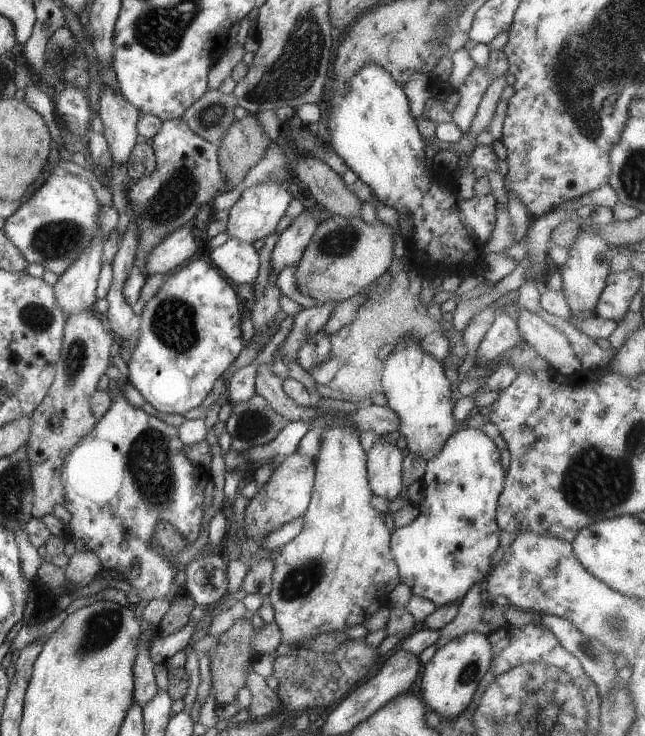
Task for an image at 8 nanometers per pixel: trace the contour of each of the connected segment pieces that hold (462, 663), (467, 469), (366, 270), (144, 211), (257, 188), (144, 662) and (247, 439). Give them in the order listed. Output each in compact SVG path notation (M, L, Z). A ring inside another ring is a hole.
M465 632L451 642L436 648L433 656L421 664L422 674L419 680L419 692L425 706L437 713L441 718L452 719L465 710L479 680L485 676L491 662L491 646L487 635L478 632Z
M463 427L457 430L441 452L425 464L422 477L423 498L419 514L407 526L395 527L390 532L389 550L397 566L399 583L409 587L410 594L432 602L436 607L457 603L467 590L486 579L491 556L499 546L501 530L496 524L497 499L503 488L505 468L501 466L500 452L481 429Z
M332 215L317 224L294 272L295 286L303 296L319 302L340 302L369 286L393 258L393 228L377 219L367 224L361 217Z
M180 118L162 121L150 146L154 150L155 168L153 172L139 178L130 188L124 190L128 205L133 206L130 208L130 216L135 218L135 224L137 224L137 248L135 248L132 270L143 274L144 277L147 276L147 272L143 266L145 266L145 256L149 254L149 250L155 248L167 234L171 234L176 228L195 219L200 206L216 203L218 195L222 192L221 188L225 188L225 178L219 170L218 146L197 136Z
M264 182L254 184L241 191L237 202L228 208L229 214L225 232L229 239L234 238L251 244L251 242L265 238L267 234L271 234L275 230L277 222L283 217L289 202L292 200L293 190L281 188L272 182Z
M139 639L137 642L137 656L133 660L133 700L143 708L155 694L157 686L153 677L153 663L149 658L147 644Z
M254 393L245 402L231 403L231 413L227 420L227 431L231 439L229 450L243 451L253 446L259 446L273 440L275 436L285 427L287 421L279 412L275 412L271 406L267 406L265 398Z

